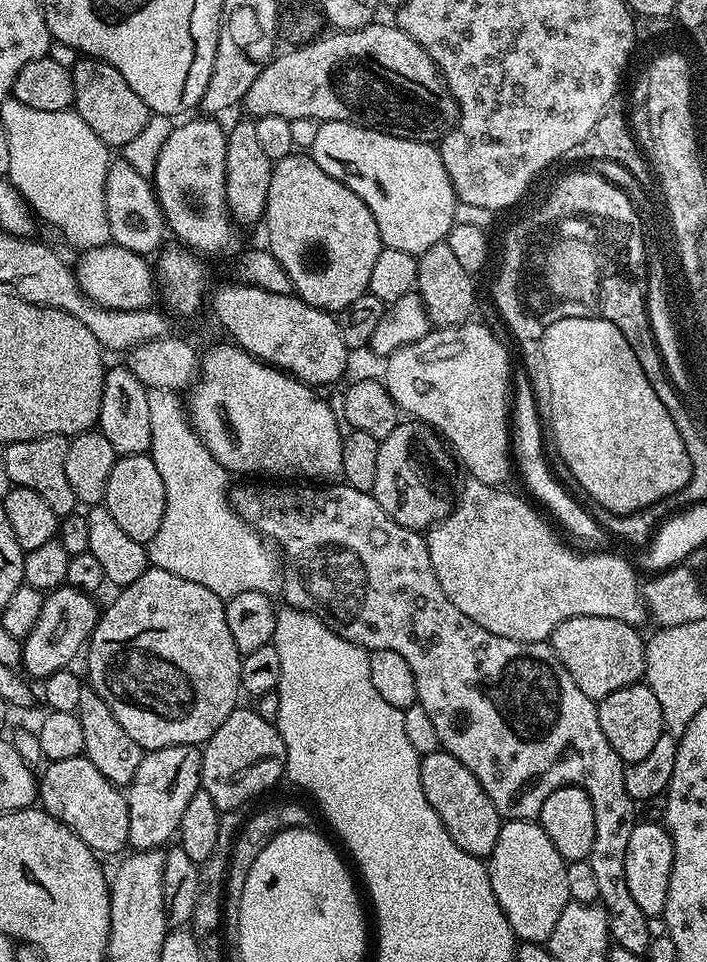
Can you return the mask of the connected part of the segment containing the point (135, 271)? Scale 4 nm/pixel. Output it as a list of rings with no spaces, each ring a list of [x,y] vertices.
[[[111,242],[89,248],[81,256],[84,257],[74,264],[76,281],[95,304],[109,310],[142,310],[153,307],[154,268],[145,257]]]

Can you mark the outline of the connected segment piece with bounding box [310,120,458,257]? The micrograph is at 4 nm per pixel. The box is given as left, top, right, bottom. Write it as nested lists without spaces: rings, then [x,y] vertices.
[[[325,120],[315,135],[310,155],[330,178],[342,182],[366,202],[385,248],[406,250],[419,257],[430,246],[441,243],[457,219],[456,191],[436,144],[398,138],[341,120]]]

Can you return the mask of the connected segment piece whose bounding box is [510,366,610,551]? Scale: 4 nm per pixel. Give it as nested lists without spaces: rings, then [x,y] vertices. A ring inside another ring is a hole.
[[[517,367],[513,375],[513,387],[512,387],[512,407],[510,410],[510,455],[513,459],[513,465],[517,474],[520,476],[523,484],[527,490],[532,494],[531,499],[541,506],[541,509],[557,524],[557,527],[573,541],[580,540],[581,544],[590,550],[605,551],[610,543],[610,537],[608,532],[605,531],[603,525],[596,519],[596,521],[590,516],[589,512],[573,498],[568,492],[570,491],[565,485],[560,483],[552,473],[552,469],[548,465],[548,454],[544,452],[544,440],[546,444],[546,436],[542,434],[542,414],[538,412],[538,404],[534,396],[534,390],[531,386],[532,380],[528,370],[525,367]]]

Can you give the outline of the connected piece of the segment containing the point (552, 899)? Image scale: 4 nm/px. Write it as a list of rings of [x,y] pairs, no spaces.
[[[504,820],[498,830],[492,855],[487,857],[490,890],[506,914],[506,922],[514,930],[517,941],[544,944],[554,934],[554,925],[562,910],[570,903],[570,889],[566,886],[568,864],[558,854],[554,842],[536,820]]]

